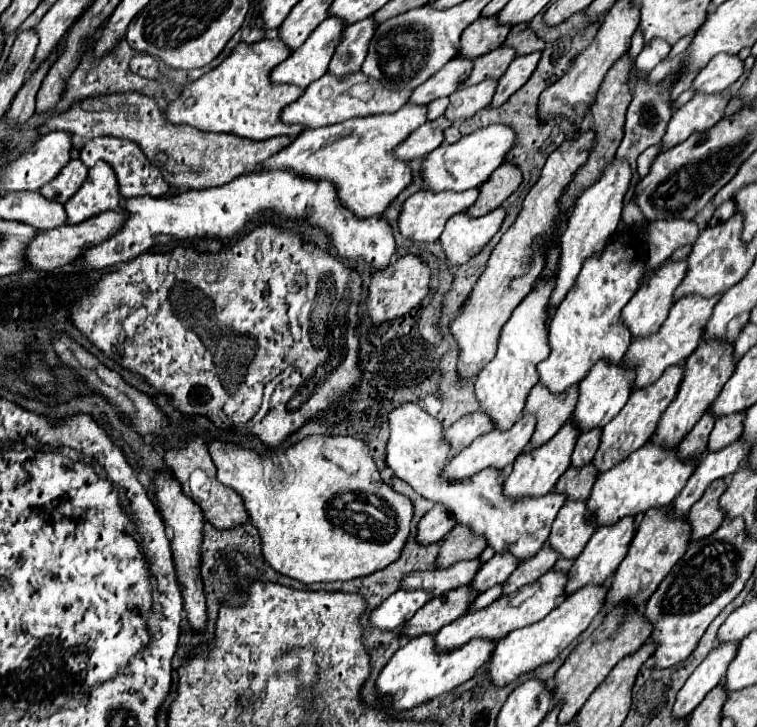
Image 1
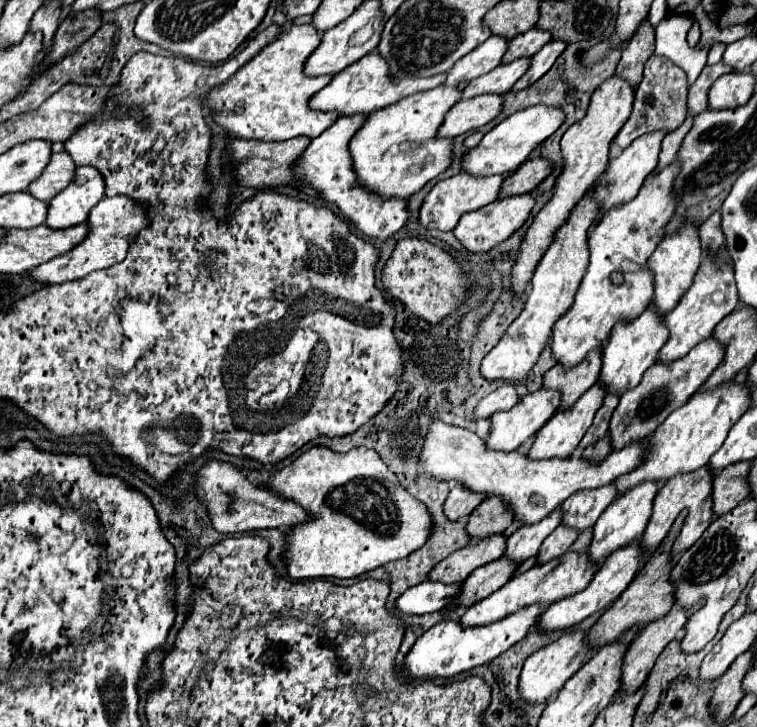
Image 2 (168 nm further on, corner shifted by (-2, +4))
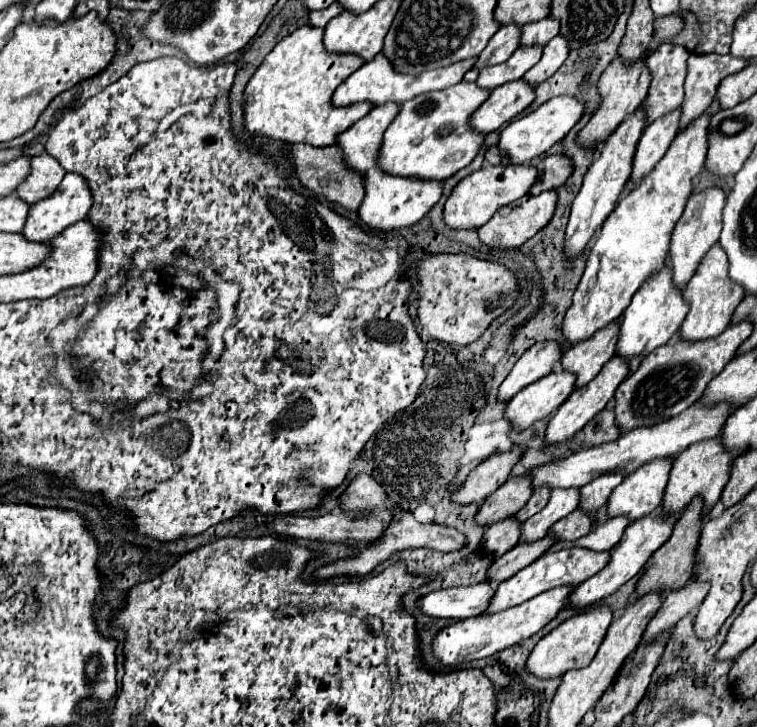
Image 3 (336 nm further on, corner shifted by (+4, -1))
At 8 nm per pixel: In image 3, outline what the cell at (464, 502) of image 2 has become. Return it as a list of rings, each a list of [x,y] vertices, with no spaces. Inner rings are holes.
[[[512,448],[508,452],[492,454],[488,460],[480,462],[464,480],[464,484],[452,492],[450,500],[458,506],[482,504],[494,490],[498,490],[510,476],[514,464],[520,460],[522,450]]]

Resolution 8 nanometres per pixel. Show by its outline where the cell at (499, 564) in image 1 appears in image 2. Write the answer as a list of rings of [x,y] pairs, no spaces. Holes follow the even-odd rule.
[[[554,509],[544,521],[538,521],[536,525],[522,525],[514,535],[508,537],[506,555],[508,559],[522,563],[528,557],[536,555],[542,541],[560,525],[560,509]]]

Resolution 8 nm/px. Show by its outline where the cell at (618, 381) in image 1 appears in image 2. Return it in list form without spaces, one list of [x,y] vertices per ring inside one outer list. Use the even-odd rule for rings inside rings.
[[[646,309],[640,313],[640,317],[636,317],[636,321],[628,321],[628,325],[616,325],[616,329],[612,329],[612,337],[602,351],[604,365],[600,371],[600,381],[606,383],[608,391],[622,395],[630,387],[636,387],[644,371],[656,363],[658,351],[664,347],[670,335],[666,325],[662,325],[662,319],[662,313],[652,313],[652,309]]]

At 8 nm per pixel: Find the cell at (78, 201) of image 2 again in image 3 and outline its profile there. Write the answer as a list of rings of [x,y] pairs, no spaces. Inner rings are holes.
[[[66,174],[62,184],[58,186],[58,190],[50,198],[44,198],[42,202],[36,202],[30,208],[28,222],[26,222],[22,234],[32,242],[48,242],[54,236],[58,236],[64,228],[68,228],[72,222],[84,220],[92,208],[92,202],[94,202],[92,192],[90,192],[90,186],[86,184],[86,180],[78,174]]]

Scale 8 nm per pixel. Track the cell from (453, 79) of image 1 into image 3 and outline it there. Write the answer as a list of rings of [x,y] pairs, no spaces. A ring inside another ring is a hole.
[[[514,24],[500,26],[498,32],[490,38],[488,46],[476,56],[474,68],[482,70],[482,68],[488,68],[488,66],[506,62],[514,54],[514,50],[520,46],[518,38],[520,38],[520,28],[518,26],[514,26]]]

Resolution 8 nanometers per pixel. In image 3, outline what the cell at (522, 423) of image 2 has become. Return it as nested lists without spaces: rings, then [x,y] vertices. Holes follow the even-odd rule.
[[[556,370],[548,376],[532,382],[520,390],[504,410],[504,418],[512,424],[516,432],[524,432],[540,418],[554,414],[554,410],[570,396],[574,390],[574,374]]]

